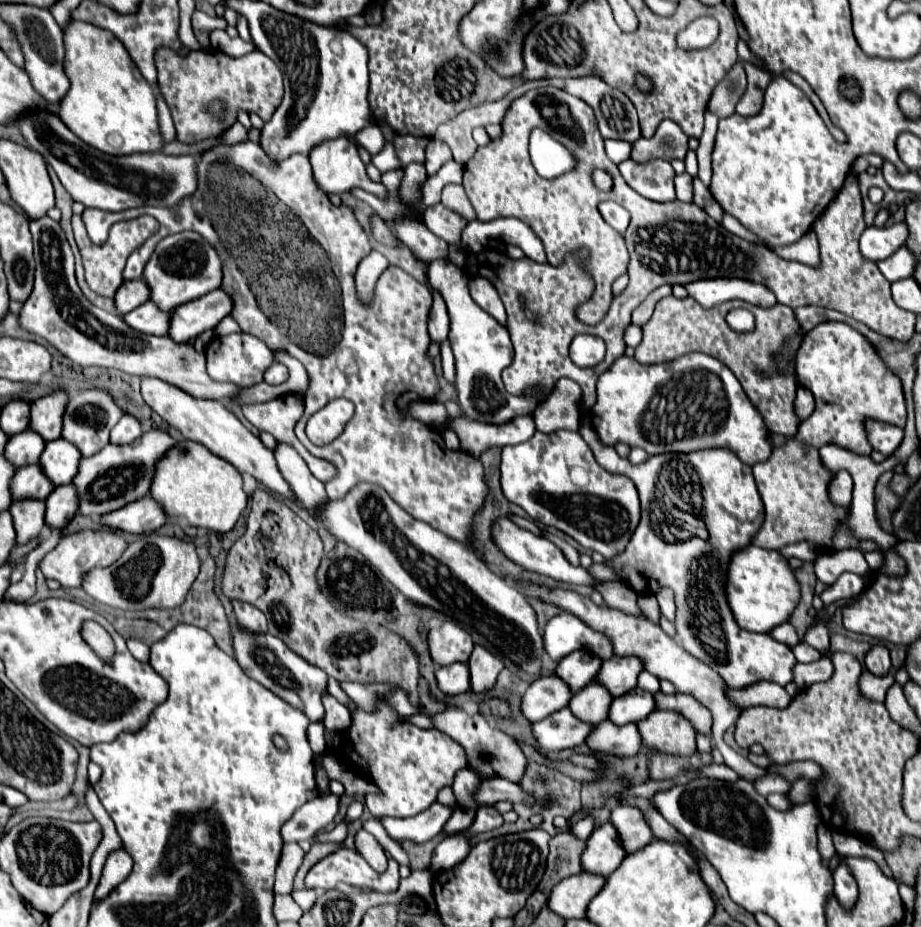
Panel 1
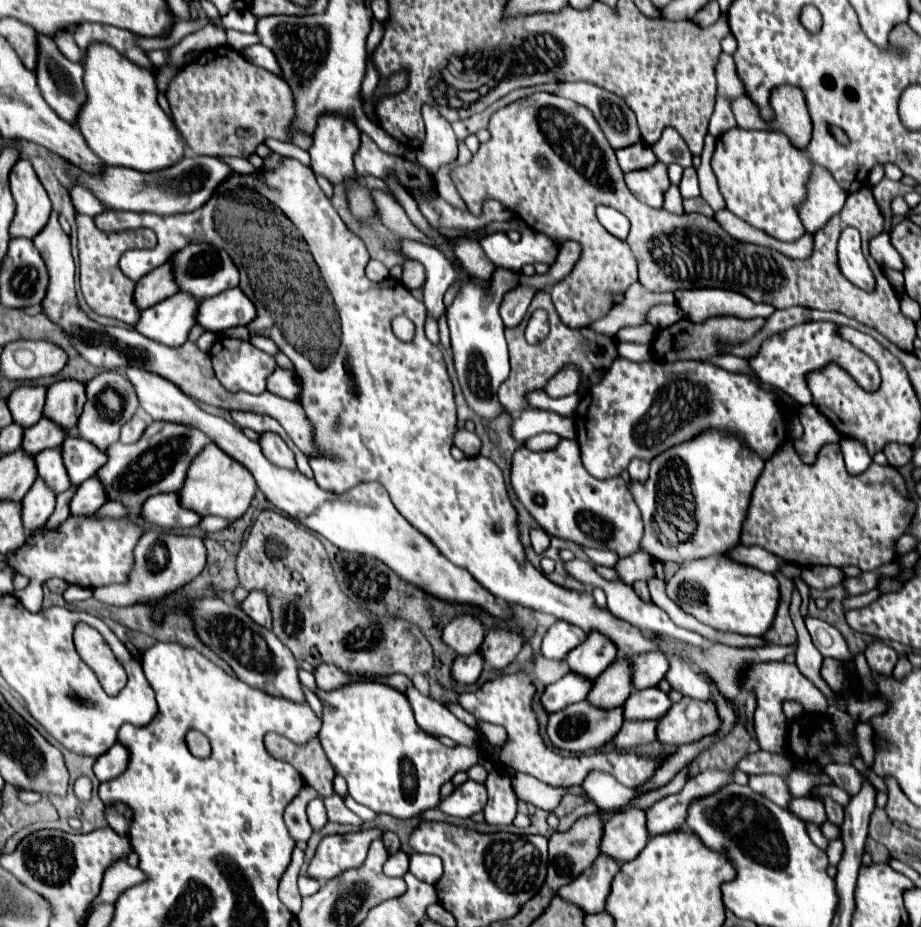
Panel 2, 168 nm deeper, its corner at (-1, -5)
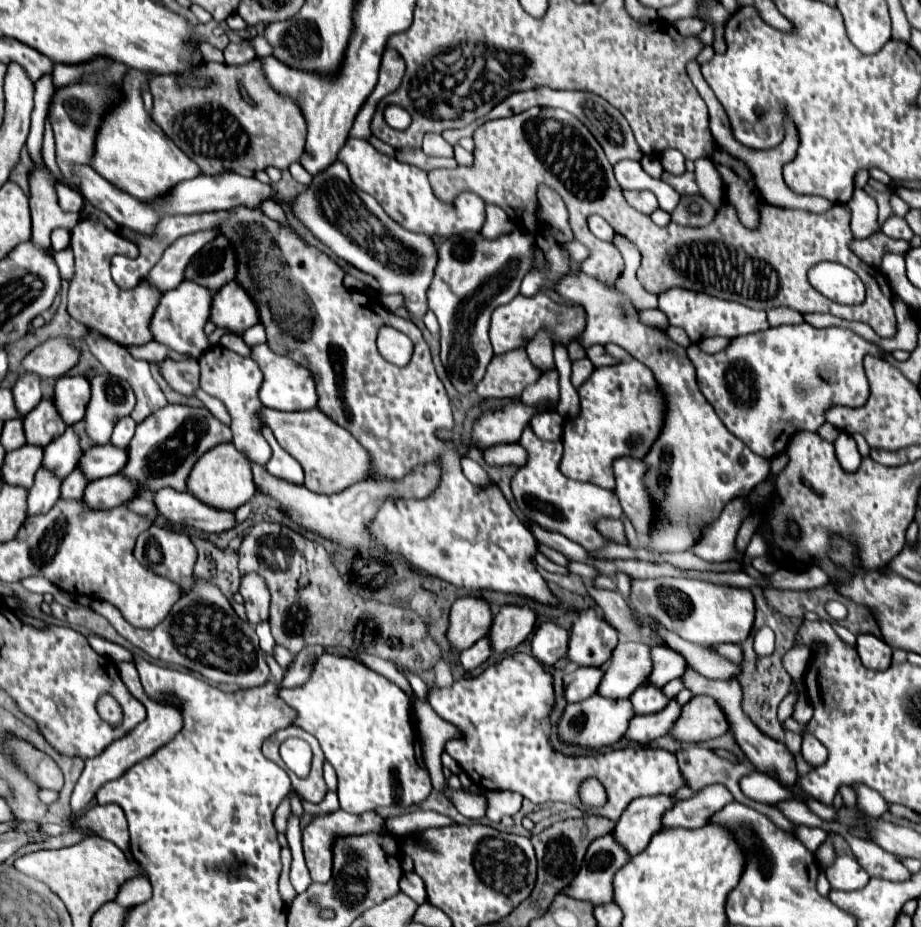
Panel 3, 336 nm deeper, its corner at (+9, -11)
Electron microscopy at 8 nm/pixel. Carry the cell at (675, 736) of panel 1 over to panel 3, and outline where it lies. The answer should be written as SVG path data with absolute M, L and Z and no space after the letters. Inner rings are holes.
M695 696L683 706L681 718L675 722L671 736L679 742L705 742L729 730L729 722L721 706L709 696Z

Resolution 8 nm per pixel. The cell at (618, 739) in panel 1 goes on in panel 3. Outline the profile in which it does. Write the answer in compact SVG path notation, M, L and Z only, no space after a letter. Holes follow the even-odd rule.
M675 700L669 702L669 706L657 714L649 714L649 716L635 716L629 722L629 730L625 734L625 738L629 742L637 742L637 744L649 744L651 740L657 740L665 734L671 732L673 722L677 722L677 718L681 716L681 704L677 704Z

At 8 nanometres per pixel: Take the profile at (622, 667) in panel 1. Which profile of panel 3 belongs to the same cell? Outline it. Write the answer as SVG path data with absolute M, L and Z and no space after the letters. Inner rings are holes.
M655 646L651 650L651 658L653 658L653 672L649 676L649 682L653 682L655 686L665 686L667 682L681 678L685 674L687 662L683 654L679 654L669 646Z

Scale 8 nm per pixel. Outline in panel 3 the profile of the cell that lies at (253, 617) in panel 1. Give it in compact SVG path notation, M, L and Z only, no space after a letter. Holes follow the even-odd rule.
M245 574L239 588L241 596L245 598L245 610L249 616L249 624L257 626L259 622L269 618L269 588L259 574Z

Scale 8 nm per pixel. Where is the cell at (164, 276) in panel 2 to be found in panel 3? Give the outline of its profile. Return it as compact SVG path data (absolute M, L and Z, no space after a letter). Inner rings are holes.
M203 230L203 232L193 232L189 236L181 236L175 240L171 246L165 248L161 260L151 268L147 280L159 288L161 292L173 290L183 282L185 266L197 254L205 244L215 240L217 230Z

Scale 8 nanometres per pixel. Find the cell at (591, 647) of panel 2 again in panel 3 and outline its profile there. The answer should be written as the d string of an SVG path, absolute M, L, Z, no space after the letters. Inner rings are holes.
M595 608L579 610L579 618L573 624L569 636L567 658L577 666L603 666L611 658L615 646L617 646L617 632L613 630L613 626L609 626L609 622L605 622L605 618L599 616Z

